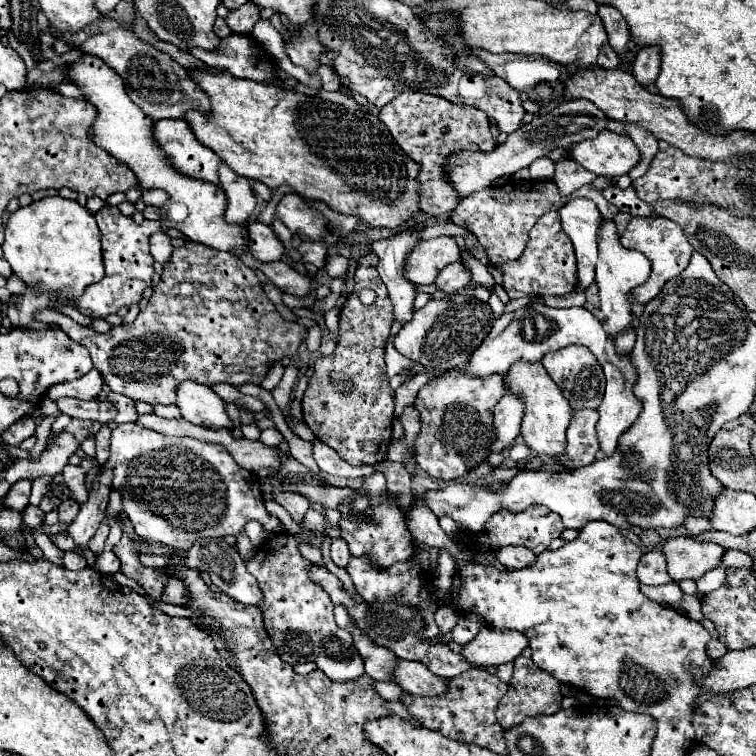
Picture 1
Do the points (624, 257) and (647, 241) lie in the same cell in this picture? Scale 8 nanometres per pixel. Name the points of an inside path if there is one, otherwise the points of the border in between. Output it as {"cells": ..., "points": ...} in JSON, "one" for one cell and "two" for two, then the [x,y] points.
{"cells":"two","points":[[620,237],[620,242],[623,246],[642,252],[651,262],[652,270],[649,279],[644,284],[633,288],[629,294],[630,296]]}

